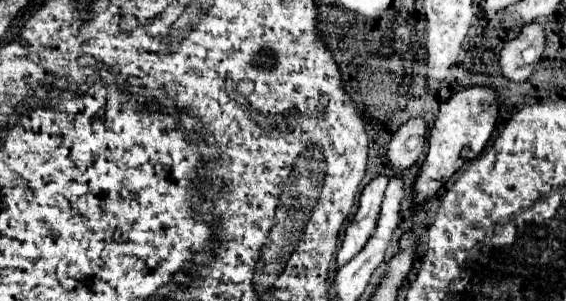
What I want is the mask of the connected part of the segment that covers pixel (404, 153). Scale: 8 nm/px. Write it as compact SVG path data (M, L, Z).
M414 117L414 119L406 121L394 133L394 137L388 145L386 155L390 159L390 167L394 167L394 169L412 167L424 151L426 131L428 131L428 123L424 117Z

